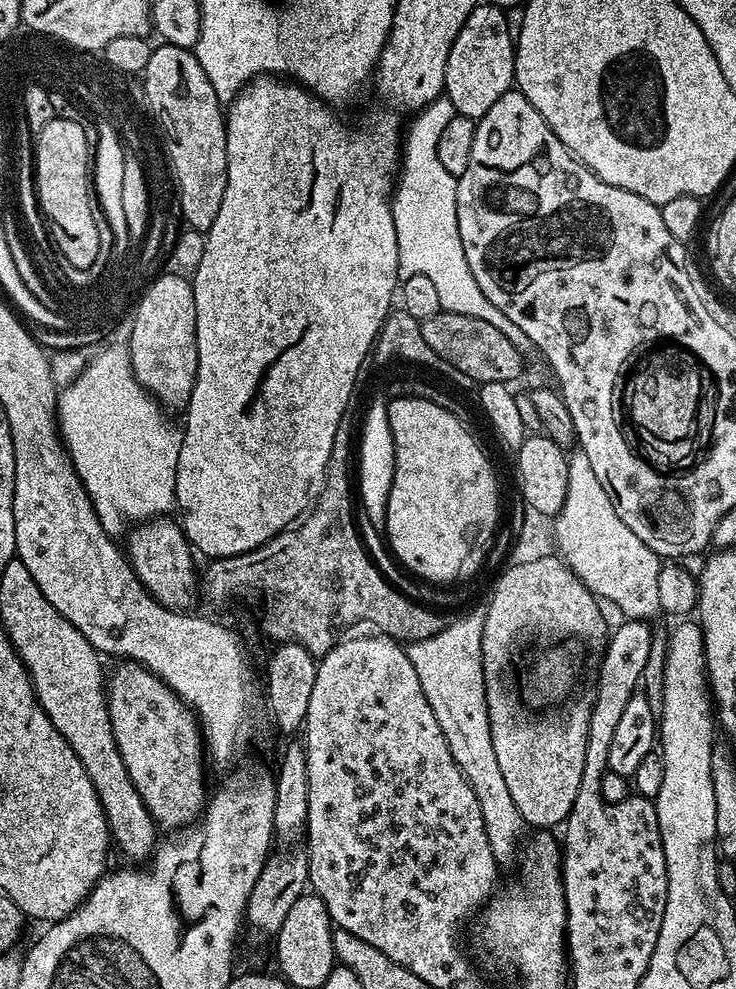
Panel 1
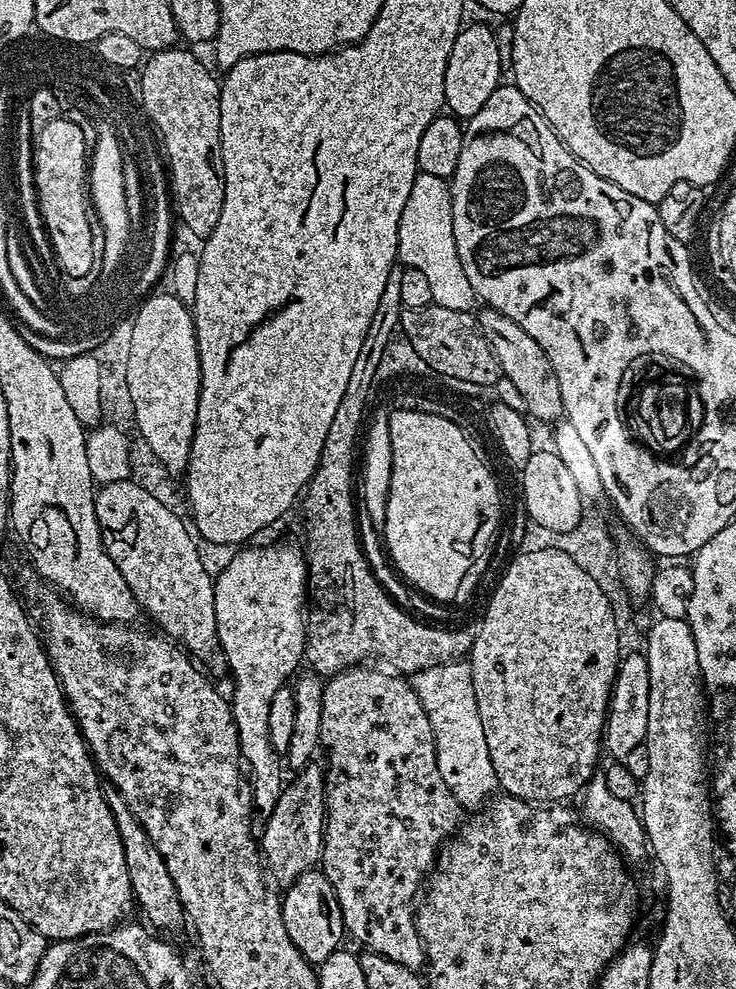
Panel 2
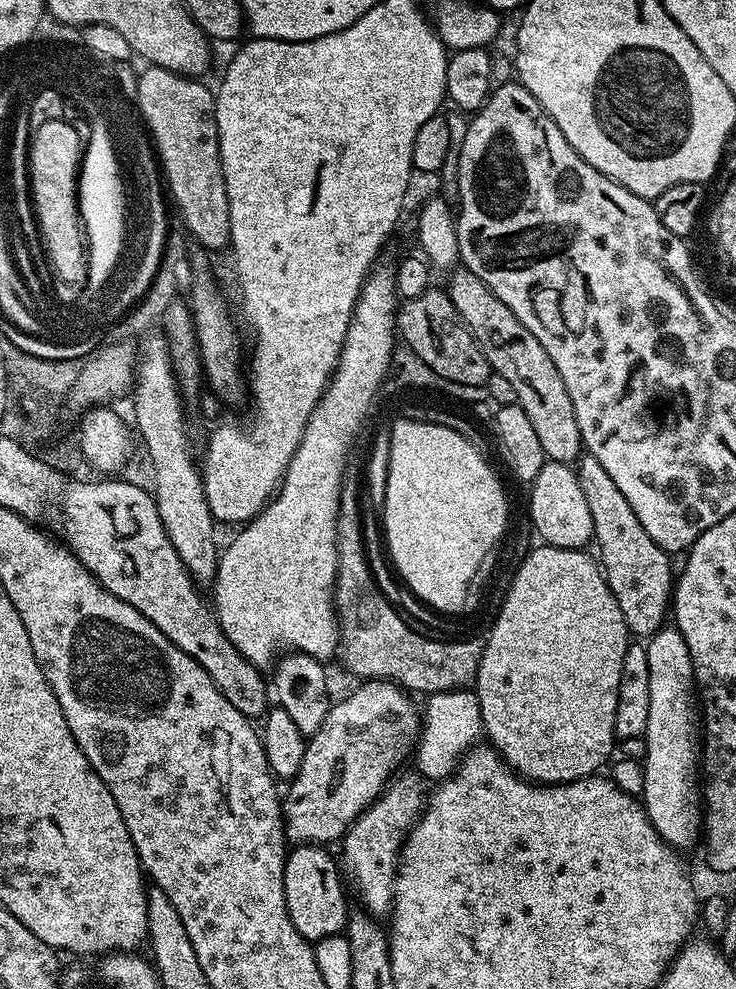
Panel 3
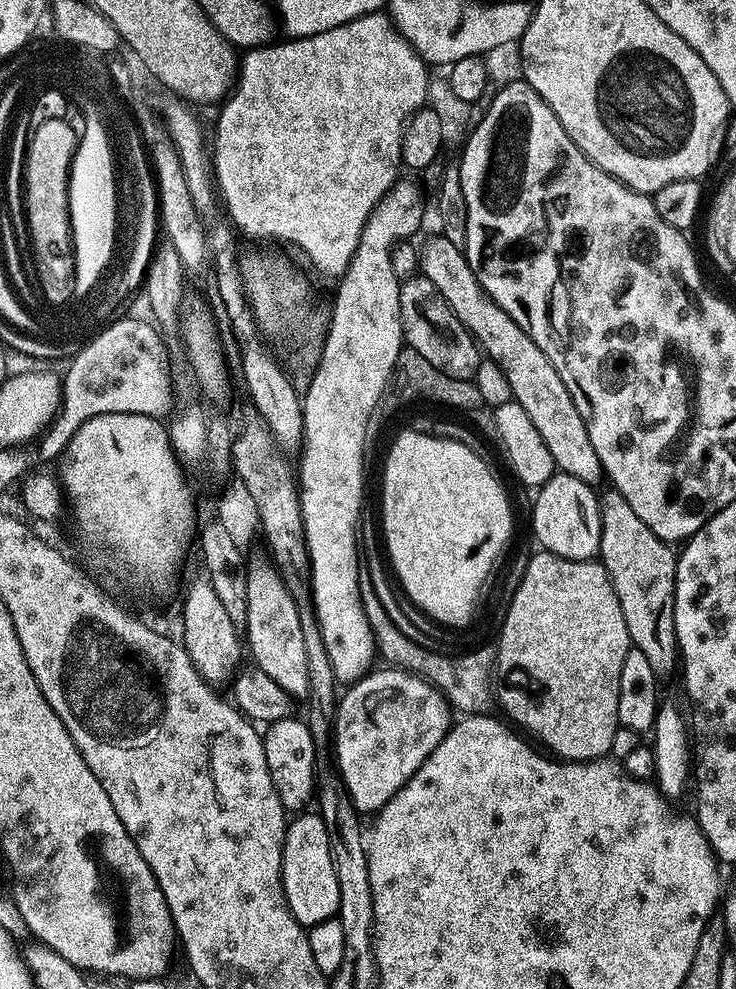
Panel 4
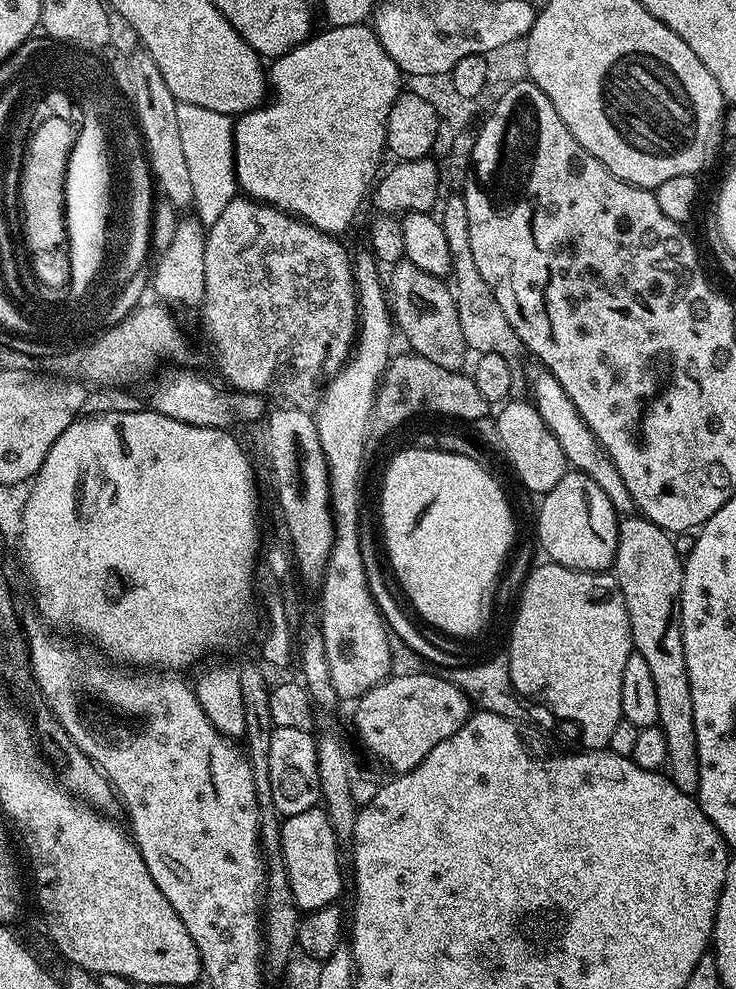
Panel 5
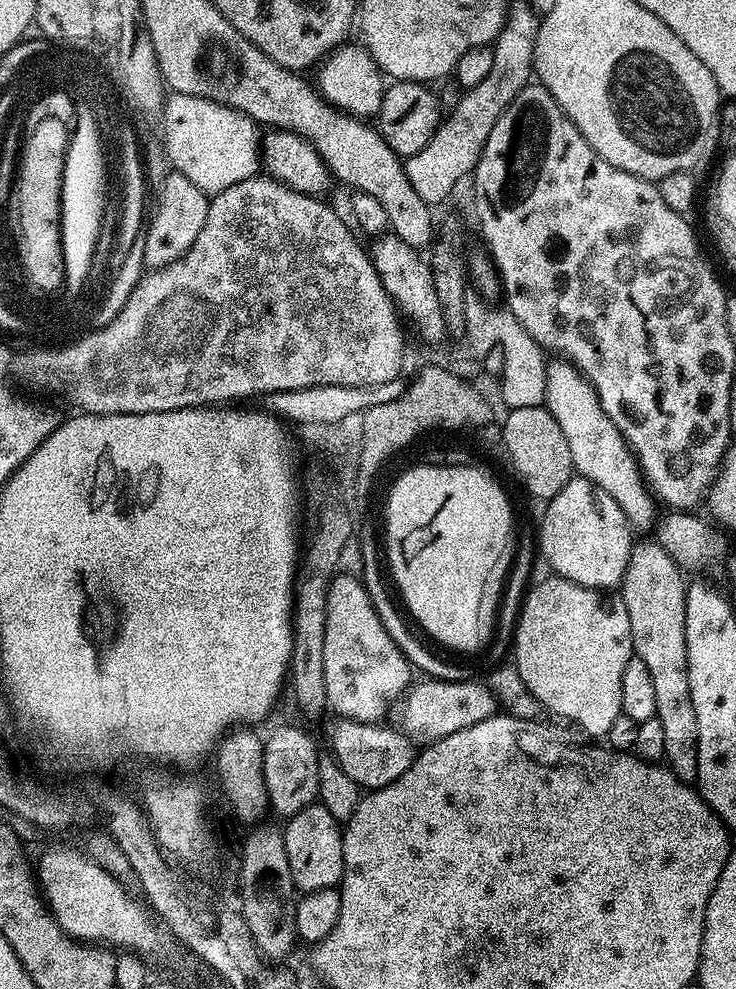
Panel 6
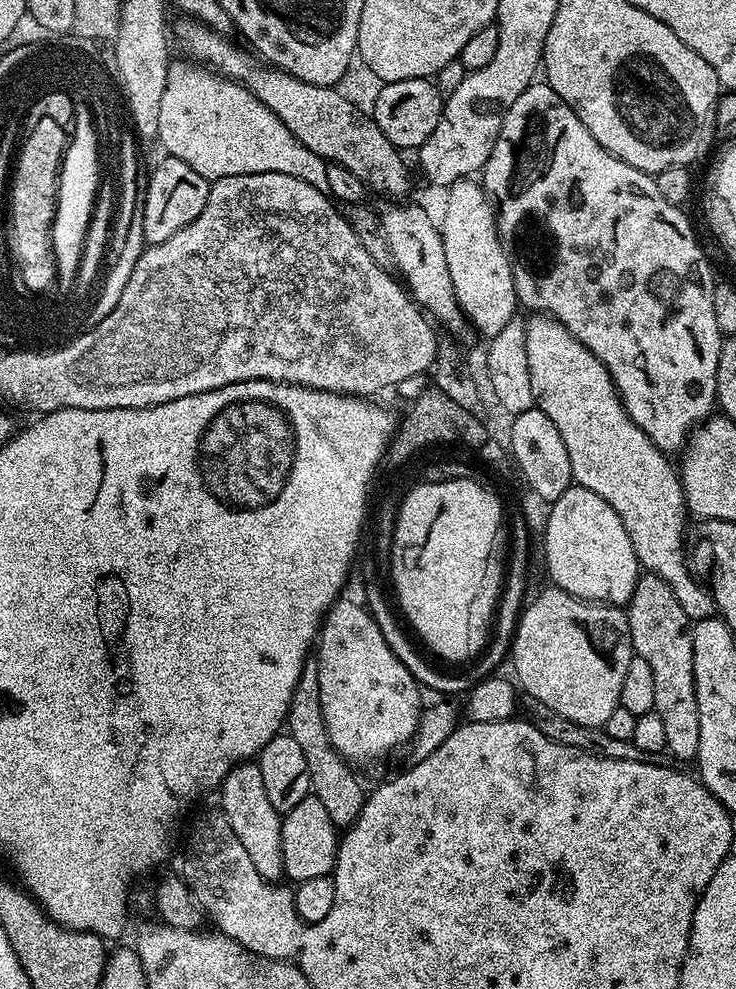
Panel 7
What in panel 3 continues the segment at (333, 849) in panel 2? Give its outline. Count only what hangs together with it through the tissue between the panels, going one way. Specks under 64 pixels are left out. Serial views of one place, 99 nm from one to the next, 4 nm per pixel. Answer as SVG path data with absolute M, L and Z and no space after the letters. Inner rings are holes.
M412 770L403 772L393 775L380 797L373 800L372 805L350 825L339 845L338 860L342 865L343 875L351 891L352 888L356 891L356 896L360 899L359 907L373 918L387 917L392 911L392 892L396 888L400 849L426 807L424 777Z

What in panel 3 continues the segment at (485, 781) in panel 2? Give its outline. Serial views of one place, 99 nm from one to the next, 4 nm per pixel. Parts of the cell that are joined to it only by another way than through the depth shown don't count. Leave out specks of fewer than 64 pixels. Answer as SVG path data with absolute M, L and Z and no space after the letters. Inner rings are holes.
M456 689L454 691L431 693L422 712L421 732L414 748L415 769L425 781L439 782L455 773L457 765L469 748L481 739L482 725L480 707L475 691Z

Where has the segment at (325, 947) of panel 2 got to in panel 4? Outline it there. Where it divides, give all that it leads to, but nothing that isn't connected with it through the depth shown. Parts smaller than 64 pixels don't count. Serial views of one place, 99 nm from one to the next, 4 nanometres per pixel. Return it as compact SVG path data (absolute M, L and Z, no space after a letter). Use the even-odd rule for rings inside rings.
M308 810L288 820L280 869L286 902L294 919L305 929L333 919L339 913L338 874L334 874L330 838L326 834L326 822L315 811Z

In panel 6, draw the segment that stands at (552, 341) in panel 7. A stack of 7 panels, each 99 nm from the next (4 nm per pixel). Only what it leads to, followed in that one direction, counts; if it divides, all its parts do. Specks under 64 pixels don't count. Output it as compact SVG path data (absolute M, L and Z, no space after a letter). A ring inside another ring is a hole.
M552 358L547 361L545 374L545 396L543 407L562 426L562 434L566 434L566 442L570 442L570 458L575 475L585 476L594 482L626 514L629 525L633 529L651 529L658 519L658 501L644 482L640 472L640 463L636 461L636 453L628 447L624 435L610 422L608 415L602 410L598 394L592 389L592 383L580 375L576 365L567 358Z

